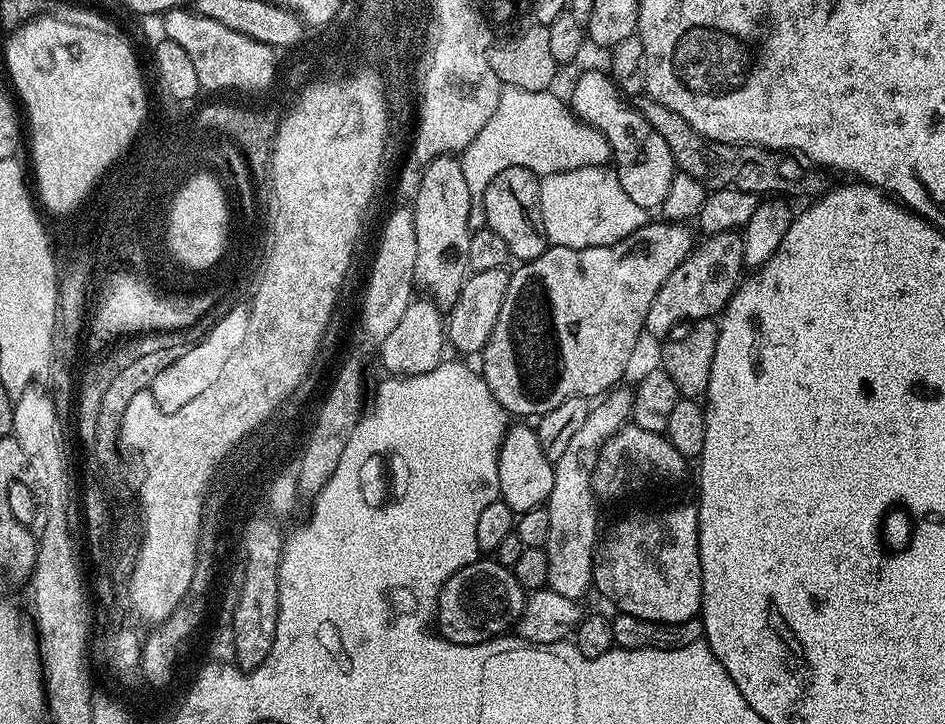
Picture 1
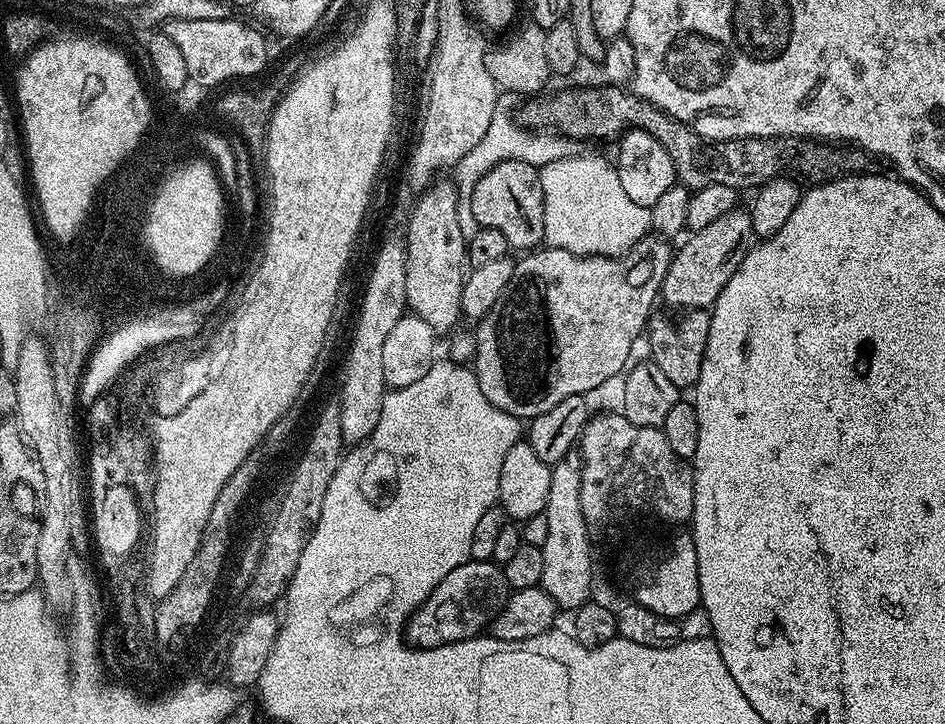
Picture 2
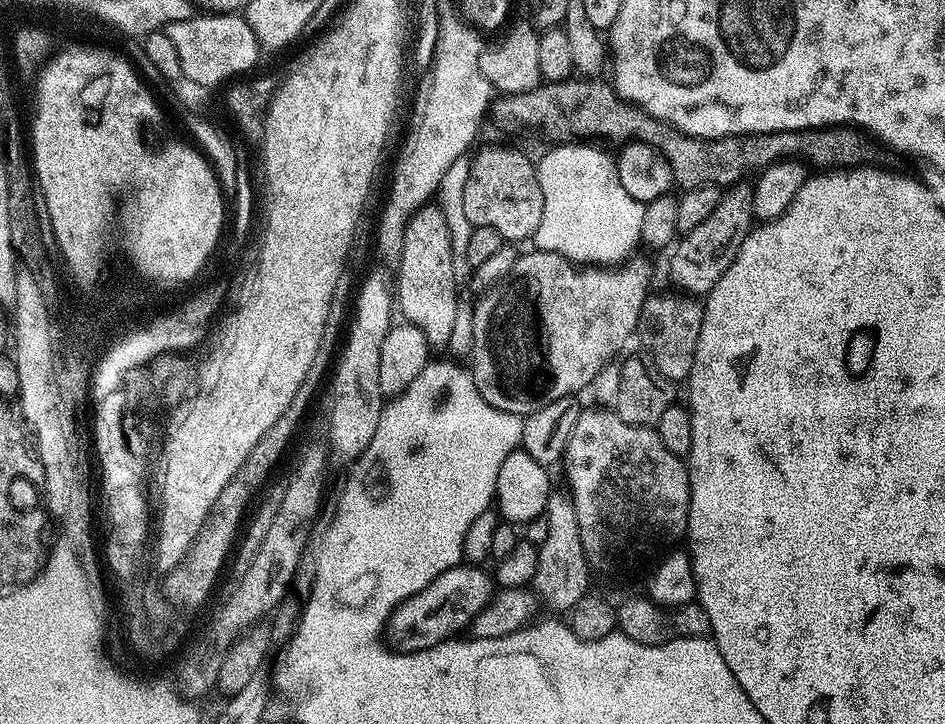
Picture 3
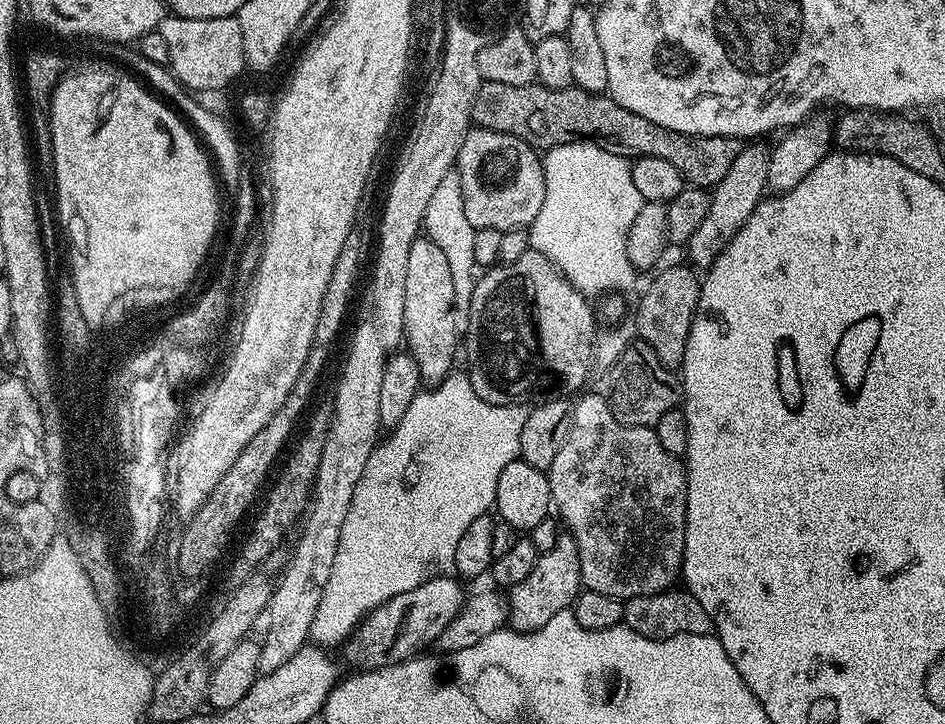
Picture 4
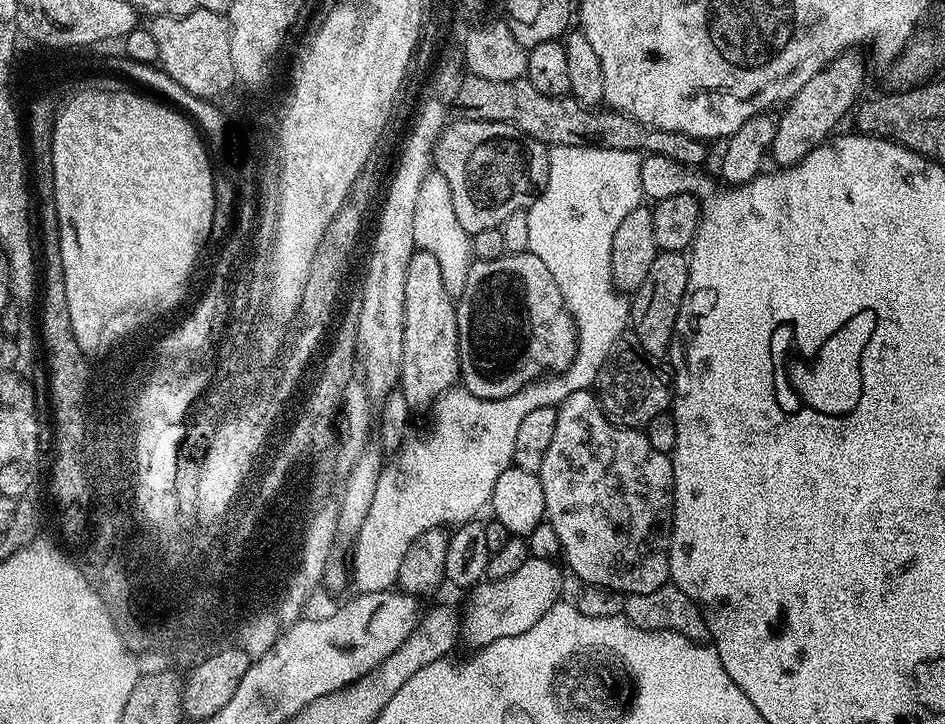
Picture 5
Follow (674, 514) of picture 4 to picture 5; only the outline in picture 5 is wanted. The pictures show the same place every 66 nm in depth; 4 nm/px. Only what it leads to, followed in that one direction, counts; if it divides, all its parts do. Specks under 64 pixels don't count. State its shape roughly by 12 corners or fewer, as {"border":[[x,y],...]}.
{"border":[[595,391],[539,478],[581,585],[669,583],[674,470]]}

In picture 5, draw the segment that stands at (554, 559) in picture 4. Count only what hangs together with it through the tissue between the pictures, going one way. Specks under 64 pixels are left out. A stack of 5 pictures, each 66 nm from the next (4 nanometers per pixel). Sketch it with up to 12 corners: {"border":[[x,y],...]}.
{"border":[[530,558],[471,593],[466,640],[486,648],[561,599],[556,560]]}

